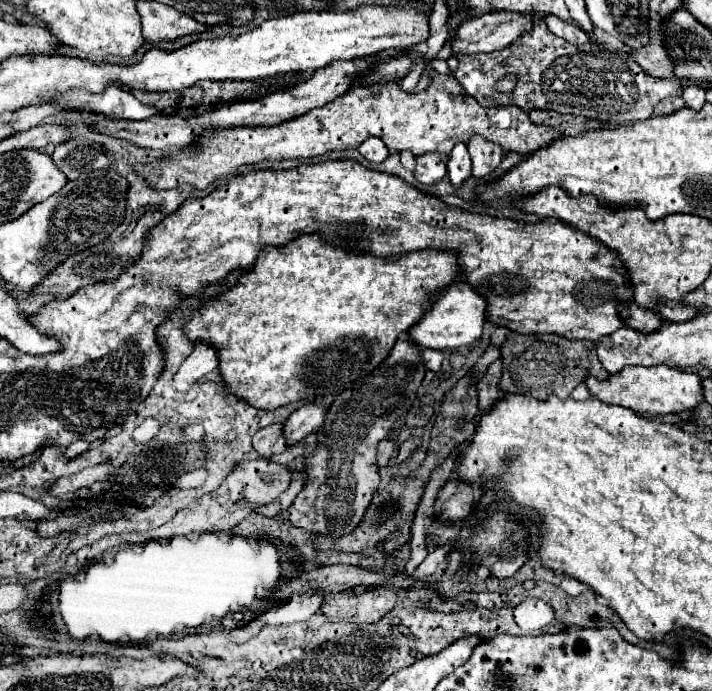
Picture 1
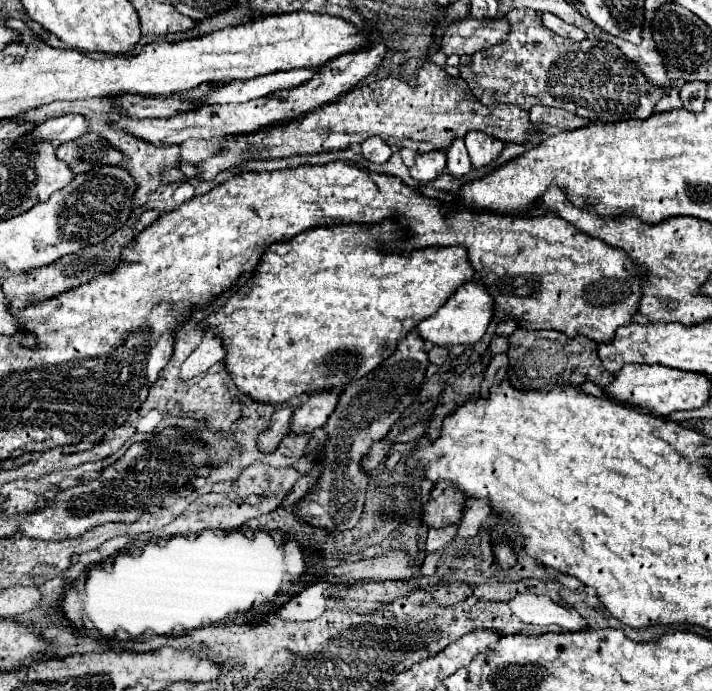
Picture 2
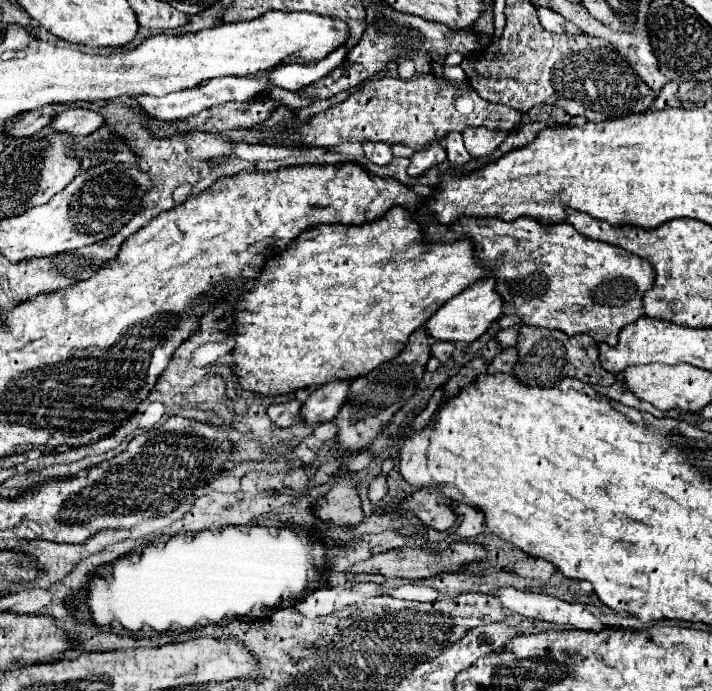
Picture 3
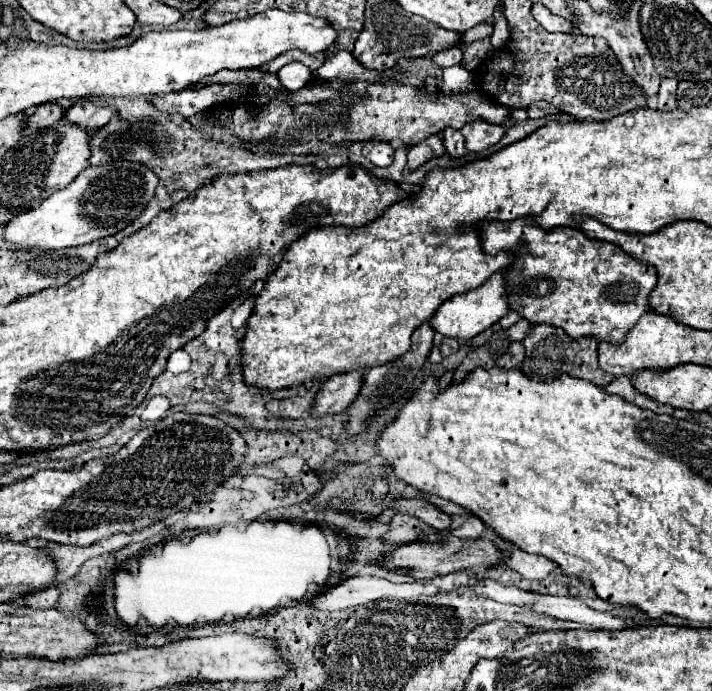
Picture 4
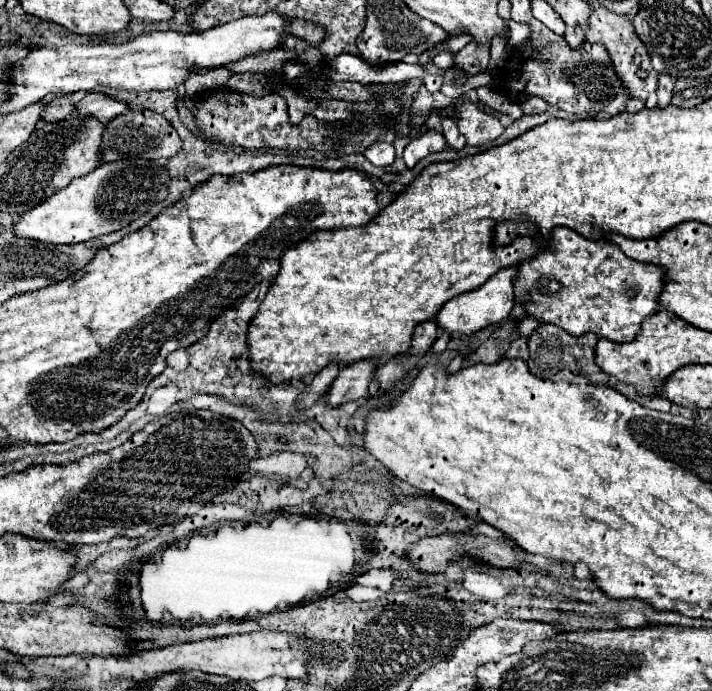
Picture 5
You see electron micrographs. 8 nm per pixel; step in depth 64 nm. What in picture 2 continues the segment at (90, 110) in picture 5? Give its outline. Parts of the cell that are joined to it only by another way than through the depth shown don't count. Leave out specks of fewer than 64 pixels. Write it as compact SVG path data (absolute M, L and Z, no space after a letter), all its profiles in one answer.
M64 114L60 118L44 120L26 138L44 136L44 138L48 138L52 142L56 142L56 140L68 142L68 140L76 140L78 136L82 136L84 132L88 132L88 124L90 124L90 120L86 116L82 116L82 114Z

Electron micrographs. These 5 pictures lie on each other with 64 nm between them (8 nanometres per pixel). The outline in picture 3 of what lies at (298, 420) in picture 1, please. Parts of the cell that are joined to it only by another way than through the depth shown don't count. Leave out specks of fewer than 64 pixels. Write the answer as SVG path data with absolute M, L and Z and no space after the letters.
M332 380L320 388L316 388L310 398L306 400L306 404L302 406L302 418L308 424L316 424L316 422L328 422L332 420L340 408L344 406L348 392L350 392L352 380Z

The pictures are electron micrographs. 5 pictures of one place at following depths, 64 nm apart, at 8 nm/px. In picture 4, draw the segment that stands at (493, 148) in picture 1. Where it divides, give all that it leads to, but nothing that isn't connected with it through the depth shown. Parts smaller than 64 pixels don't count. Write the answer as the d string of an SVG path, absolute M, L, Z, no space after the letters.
M474 118L472 122L466 122L464 130L460 132L466 138L466 150L480 152L488 148L490 144L496 144L504 136L506 130L500 124L492 124L482 118Z

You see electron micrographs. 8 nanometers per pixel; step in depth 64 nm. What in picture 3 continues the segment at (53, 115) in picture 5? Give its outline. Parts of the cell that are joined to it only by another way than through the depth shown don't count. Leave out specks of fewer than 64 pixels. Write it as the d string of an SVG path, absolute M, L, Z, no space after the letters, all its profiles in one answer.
M44 106L40 110L32 110L28 114L16 116L6 122L8 136L20 138L20 136L32 136L40 132L40 128L46 128L54 120L54 106Z

